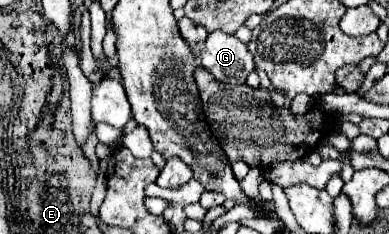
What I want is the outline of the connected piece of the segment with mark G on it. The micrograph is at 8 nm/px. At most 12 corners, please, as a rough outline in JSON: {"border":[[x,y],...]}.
{"border":[[212,32],[202,68],[228,86],[246,84],[256,68],[246,44]]}

